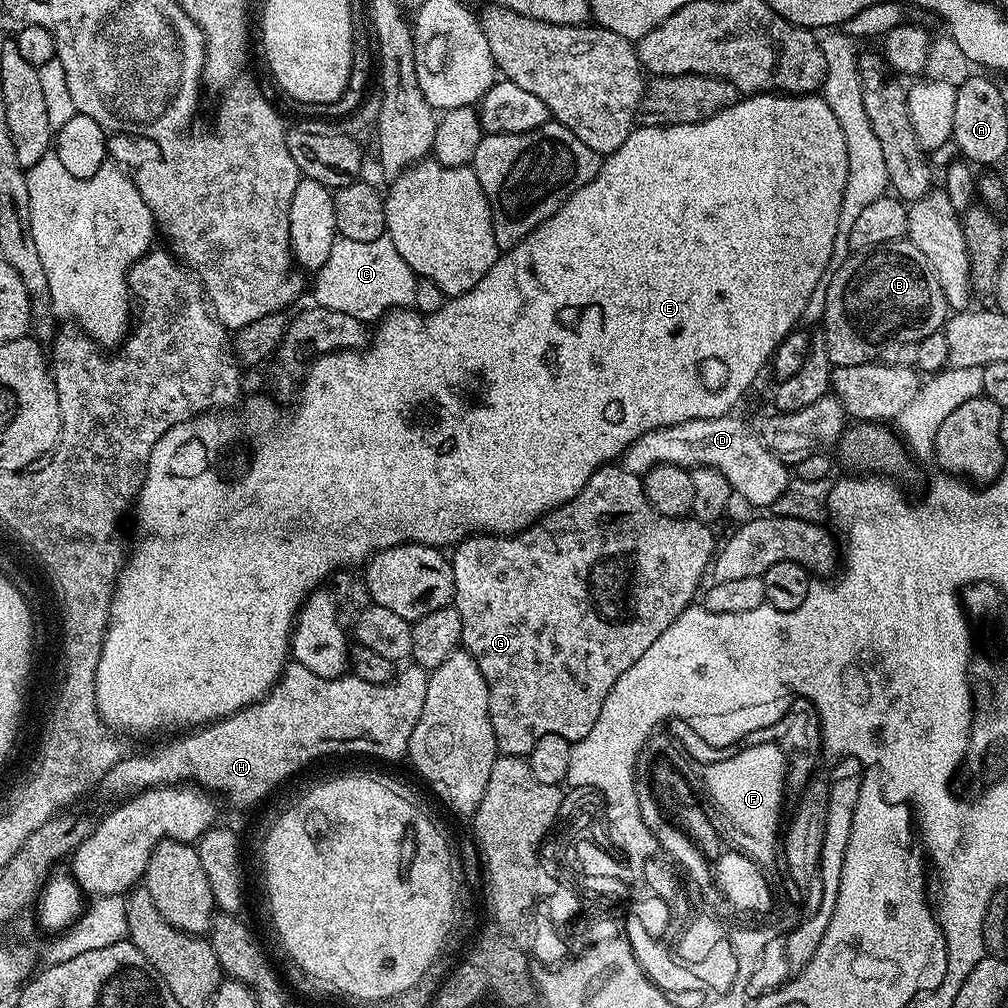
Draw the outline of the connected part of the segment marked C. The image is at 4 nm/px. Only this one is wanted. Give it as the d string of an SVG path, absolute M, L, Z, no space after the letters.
M387 235L371 242L337 237L317 276L313 300L317 307L348 314L367 324L381 319L390 309L413 305L418 281Z

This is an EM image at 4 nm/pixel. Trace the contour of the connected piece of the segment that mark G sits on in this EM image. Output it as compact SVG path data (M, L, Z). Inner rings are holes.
M605 466L588 479L575 498L540 517L524 531L507 536L473 534L455 545L453 552L456 553L451 553L450 559L454 570L454 607L462 618L462 648L478 662L478 670L482 670L482 678L486 678L490 726L494 726L496 746L503 755L527 757L528 752L534 750L534 742L546 734L562 734L562 738L573 742L590 734L590 726L598 722L602 702L606 702L606 694L610 694L614 682L618 682L620 675L654 646L658 634L662 634L662 630L693 603L692 595L704 572L706 576L709 571L718 548L718 540L712 537L712 531L709 525L695 518L663 516L646 498L641 477L619 466Z

